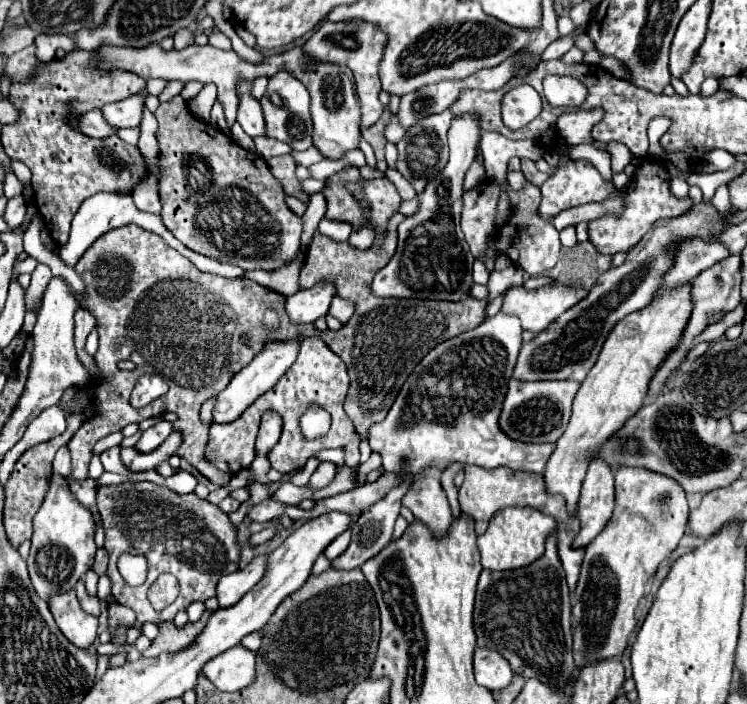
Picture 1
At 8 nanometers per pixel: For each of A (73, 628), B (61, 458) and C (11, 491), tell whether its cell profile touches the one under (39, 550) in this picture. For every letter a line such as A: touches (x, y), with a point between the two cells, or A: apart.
A: touches (59, 592)
B: touches (59, 473)
C: touches (40, 505)

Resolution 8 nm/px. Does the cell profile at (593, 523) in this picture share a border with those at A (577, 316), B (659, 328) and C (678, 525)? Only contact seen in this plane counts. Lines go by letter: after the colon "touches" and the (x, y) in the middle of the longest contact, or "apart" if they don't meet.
A: apart
B: touches (581, 486)
C: touches (612, 511)

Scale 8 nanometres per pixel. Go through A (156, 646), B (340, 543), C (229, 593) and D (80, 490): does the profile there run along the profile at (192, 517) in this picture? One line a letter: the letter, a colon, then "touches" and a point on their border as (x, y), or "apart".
A: touches (165, 620)
B: apart
C: touches (222, 577)
D: touches (97, 505)

